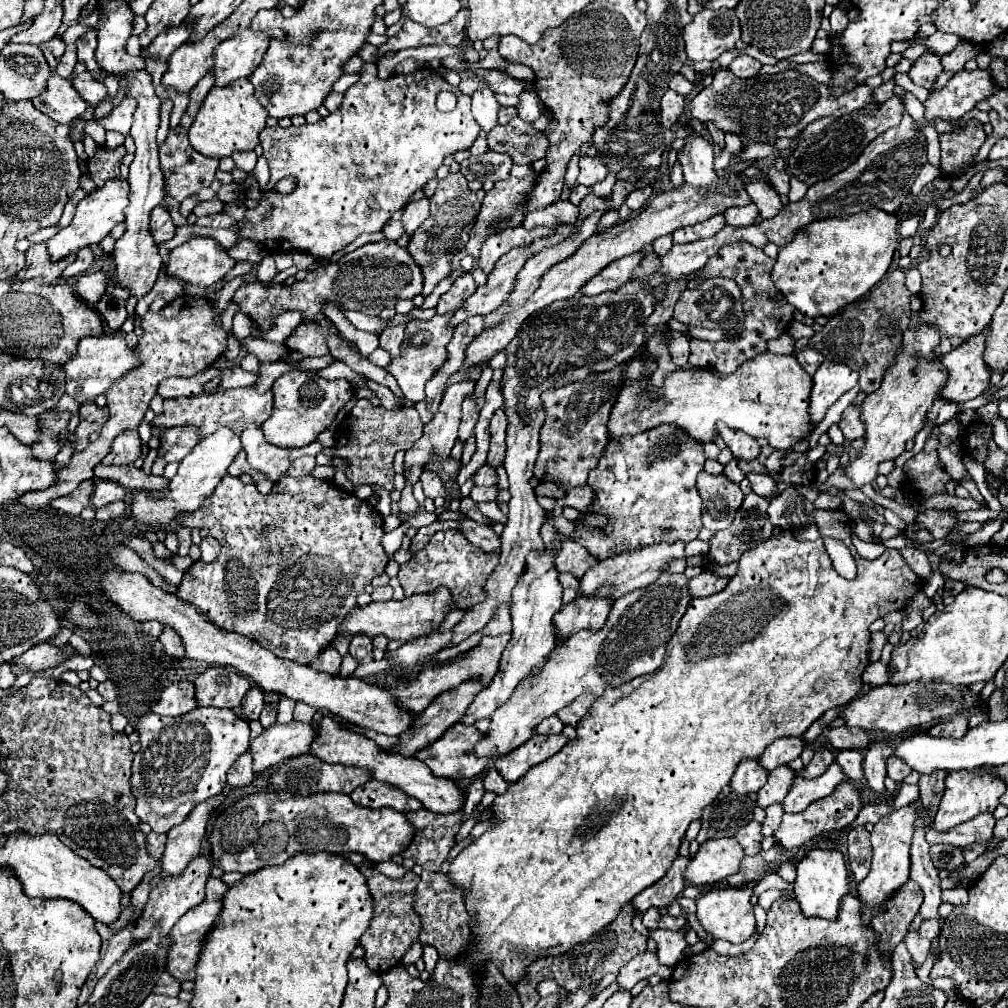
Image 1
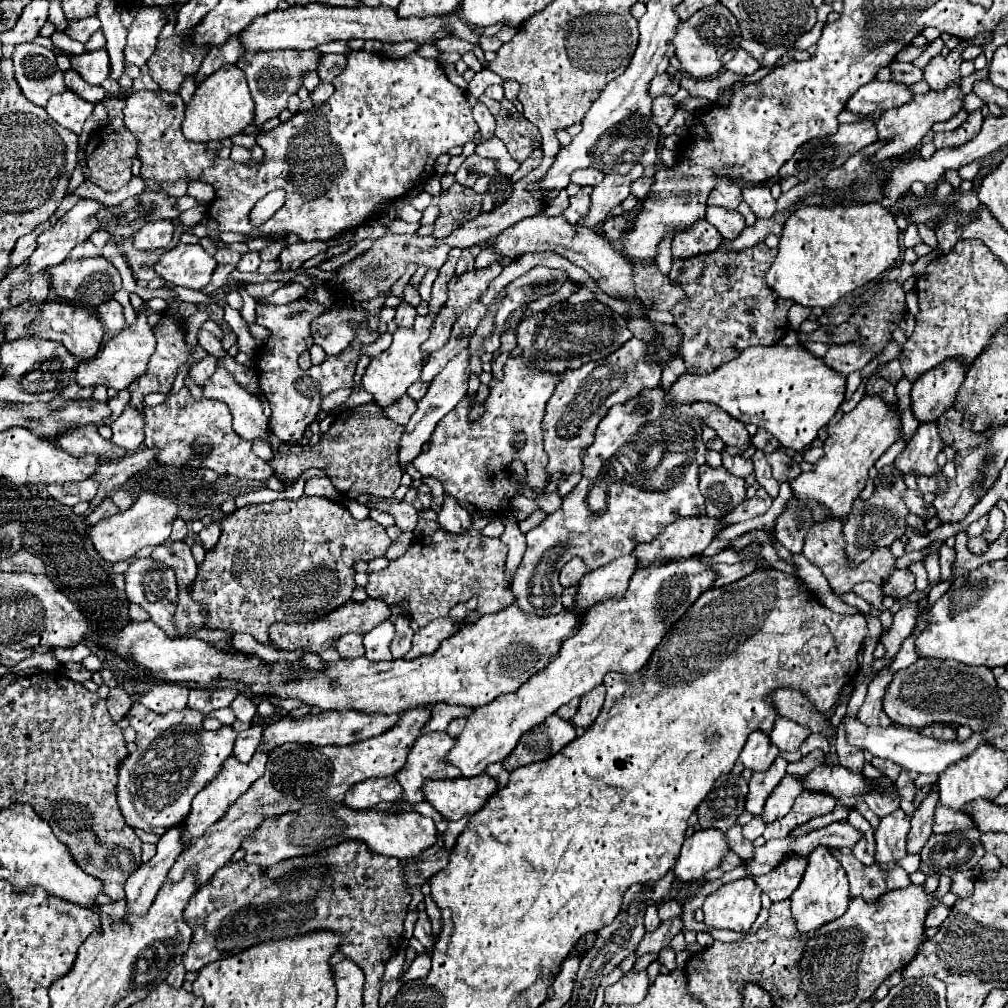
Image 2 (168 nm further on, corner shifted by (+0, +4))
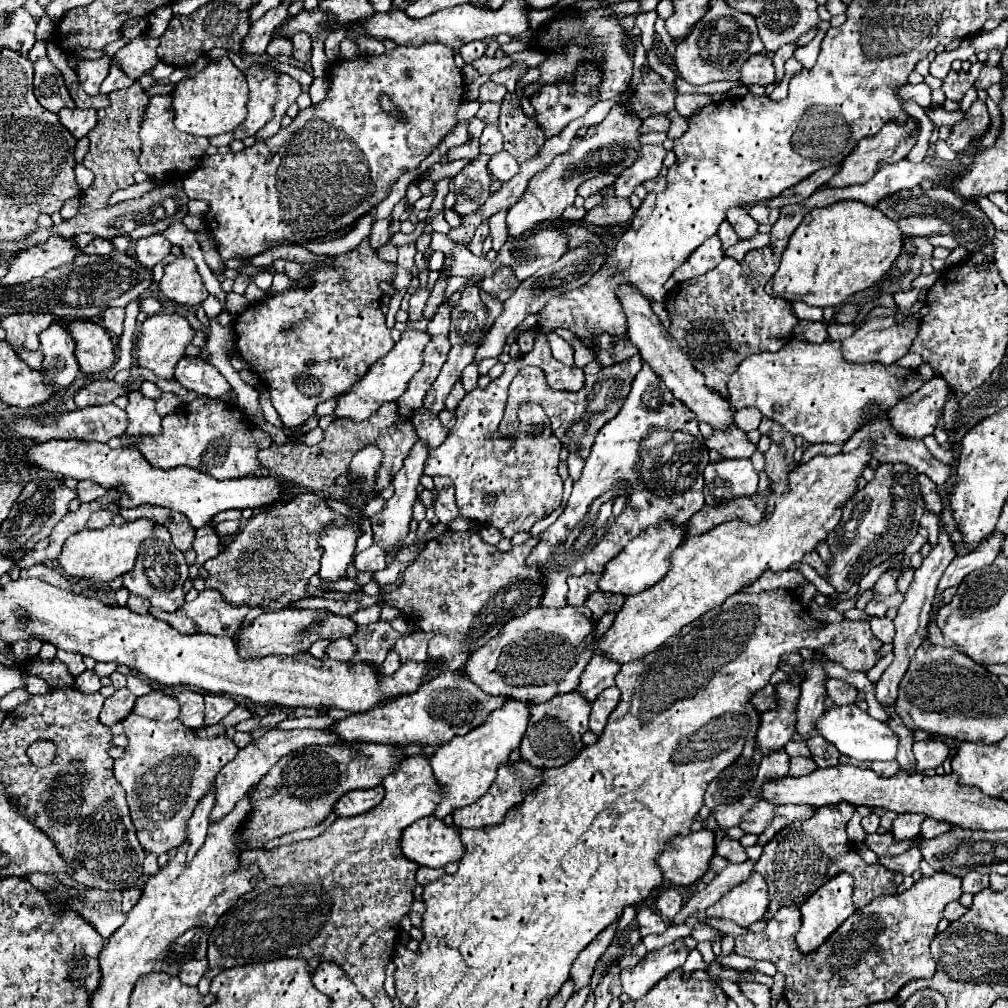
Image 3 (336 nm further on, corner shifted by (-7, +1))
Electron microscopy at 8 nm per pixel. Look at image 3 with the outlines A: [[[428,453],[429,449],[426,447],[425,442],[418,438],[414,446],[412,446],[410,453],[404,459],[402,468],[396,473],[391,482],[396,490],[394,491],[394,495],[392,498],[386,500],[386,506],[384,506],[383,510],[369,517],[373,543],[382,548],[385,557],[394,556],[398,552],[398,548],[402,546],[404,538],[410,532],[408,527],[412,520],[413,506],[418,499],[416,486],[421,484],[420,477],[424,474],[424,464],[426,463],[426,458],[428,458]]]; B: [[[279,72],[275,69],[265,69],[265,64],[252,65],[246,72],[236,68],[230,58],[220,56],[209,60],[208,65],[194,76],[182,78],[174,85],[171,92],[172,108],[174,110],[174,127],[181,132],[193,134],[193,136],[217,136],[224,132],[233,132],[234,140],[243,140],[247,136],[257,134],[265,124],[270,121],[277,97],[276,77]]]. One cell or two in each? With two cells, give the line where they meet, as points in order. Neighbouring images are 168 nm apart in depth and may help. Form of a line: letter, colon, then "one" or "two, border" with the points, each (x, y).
A: one
B: two, border (245, 72), (244, 75), (248, 89), (245, 103), (246, 115), (233, 131)

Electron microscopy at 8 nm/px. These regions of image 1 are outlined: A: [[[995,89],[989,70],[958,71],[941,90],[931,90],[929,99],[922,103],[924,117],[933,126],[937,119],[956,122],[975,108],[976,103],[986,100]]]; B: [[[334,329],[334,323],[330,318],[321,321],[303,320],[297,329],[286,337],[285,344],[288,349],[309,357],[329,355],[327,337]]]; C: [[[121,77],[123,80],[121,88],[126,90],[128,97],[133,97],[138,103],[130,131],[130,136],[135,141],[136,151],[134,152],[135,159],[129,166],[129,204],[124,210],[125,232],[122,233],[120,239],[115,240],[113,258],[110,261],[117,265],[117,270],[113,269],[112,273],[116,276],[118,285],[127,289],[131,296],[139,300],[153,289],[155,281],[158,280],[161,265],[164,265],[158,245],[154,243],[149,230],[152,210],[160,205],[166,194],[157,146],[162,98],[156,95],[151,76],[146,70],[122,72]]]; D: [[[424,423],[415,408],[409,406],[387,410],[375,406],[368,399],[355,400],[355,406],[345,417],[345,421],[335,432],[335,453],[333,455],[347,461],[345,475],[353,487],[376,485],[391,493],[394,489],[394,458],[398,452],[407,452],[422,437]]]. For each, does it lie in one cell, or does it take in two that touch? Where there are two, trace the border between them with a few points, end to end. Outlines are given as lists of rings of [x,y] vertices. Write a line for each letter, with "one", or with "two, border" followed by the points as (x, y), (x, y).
A: one
B: one
C: one
D: one

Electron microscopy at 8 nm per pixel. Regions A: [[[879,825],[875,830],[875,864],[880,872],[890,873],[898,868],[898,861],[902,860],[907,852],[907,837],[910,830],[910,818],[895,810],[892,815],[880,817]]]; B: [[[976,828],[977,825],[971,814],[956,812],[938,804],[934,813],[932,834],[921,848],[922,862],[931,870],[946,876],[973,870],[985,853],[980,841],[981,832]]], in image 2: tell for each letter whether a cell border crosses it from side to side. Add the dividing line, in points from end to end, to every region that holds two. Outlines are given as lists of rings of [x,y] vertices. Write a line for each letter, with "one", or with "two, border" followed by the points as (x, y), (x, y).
A: one
B: two, border (975, 828), (953, 831), (932, 834)

